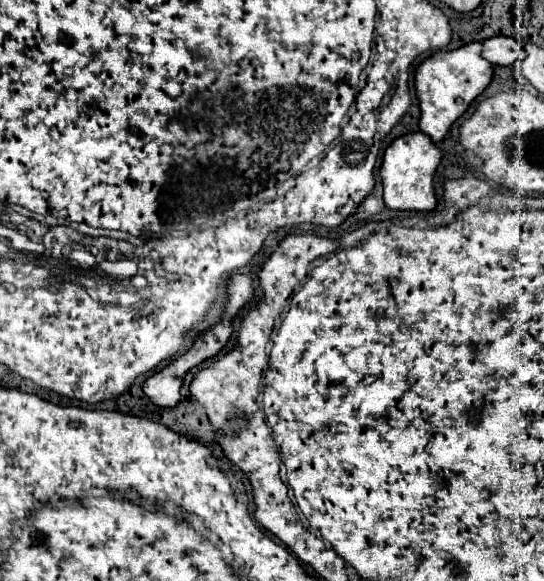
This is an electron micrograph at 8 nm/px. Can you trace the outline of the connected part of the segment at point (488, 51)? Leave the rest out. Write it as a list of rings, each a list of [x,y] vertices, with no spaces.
[[[492,36],[492,38],[484,40],[482,46],[484,46],[482,56],[490,64],[496,64],[496,66],[512,66],[514,62],[518,62],[526,56],[520,42],[512,36]]]

